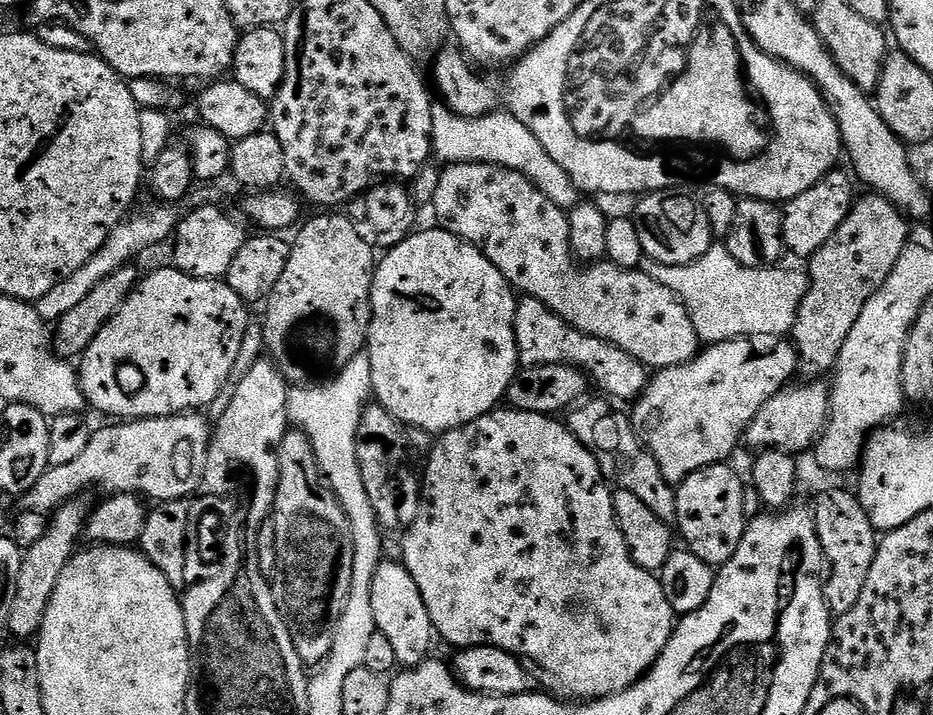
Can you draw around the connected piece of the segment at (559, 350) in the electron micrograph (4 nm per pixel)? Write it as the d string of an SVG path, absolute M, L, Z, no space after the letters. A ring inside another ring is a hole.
M533 296L517 299L514 334L516 335L516 349L524 368L554 366L555 364L569 364L575 368L581 368L590 377L591 383L595 387L597 384L605 392L601 393L613 401L635 401L646 391L650 383L649 369L639 364L630 354L626 354L626 350L602 338L582 334L582 330L567 324L563 318L554 314L541 300Z

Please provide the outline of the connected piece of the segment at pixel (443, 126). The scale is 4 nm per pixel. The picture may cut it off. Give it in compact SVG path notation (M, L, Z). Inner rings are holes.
M439 107L432 115L432 146L434 152L444 152L445 165L450 164L493 164L522 174L550 202L571 210L578 203L578 193L570 174L558 166L546 152L546 146L534 136L530 126L507 110L497 110L483 117L465 117L453 113L447 107ZM441 108L441 109L440 109Z

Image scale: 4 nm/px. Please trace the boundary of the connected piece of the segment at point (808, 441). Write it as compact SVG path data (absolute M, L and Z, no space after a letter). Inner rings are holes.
M816 380L813 384L800 384L797 388L786 386L750 422L746 433L746 444L755 450L775 450L789 454L801 454L813 447L824 435L830 415L830 388Z

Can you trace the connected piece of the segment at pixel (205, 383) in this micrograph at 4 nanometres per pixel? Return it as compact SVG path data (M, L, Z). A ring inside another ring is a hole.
M175 266L167 267L139 281L123 307L98 330L79 361L78 375L85 401L112 416L108 418L127 422L204 410L200 408L214 403L223 394L240 360L248 336L249 305L224 280L199 280L179 272Z

